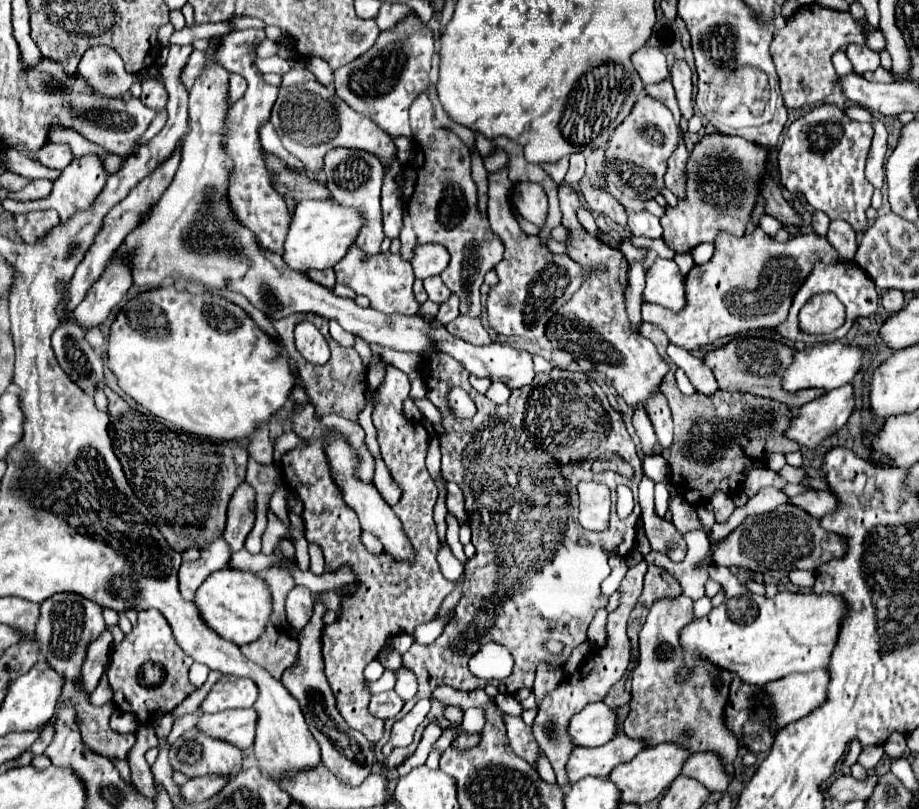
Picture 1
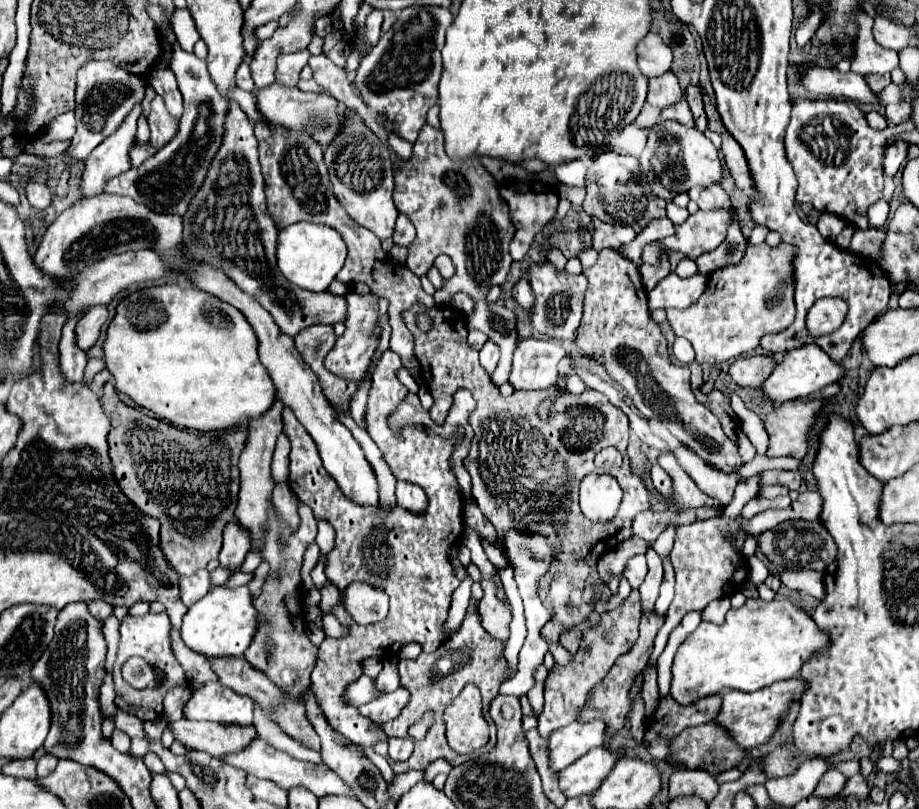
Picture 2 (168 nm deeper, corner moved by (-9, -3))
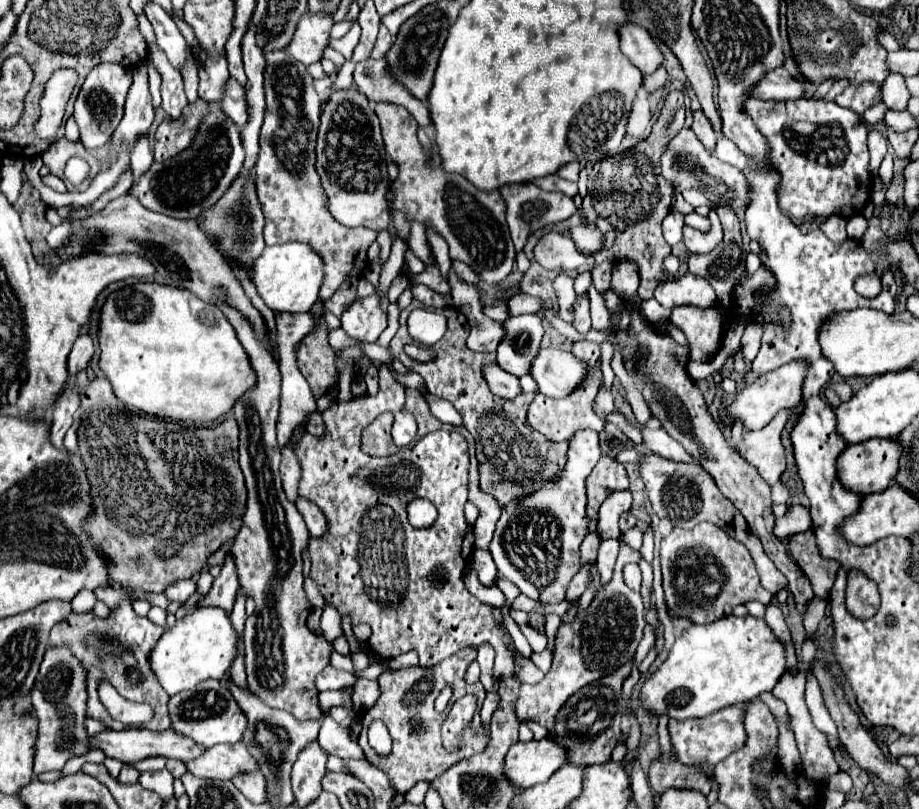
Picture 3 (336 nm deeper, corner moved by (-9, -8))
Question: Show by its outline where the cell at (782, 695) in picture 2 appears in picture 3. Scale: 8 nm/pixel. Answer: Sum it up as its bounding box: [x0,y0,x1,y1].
[669,706,745,770]

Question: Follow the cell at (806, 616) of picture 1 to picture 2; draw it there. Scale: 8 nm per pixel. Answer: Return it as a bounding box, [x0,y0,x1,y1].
[671,597,829,705]

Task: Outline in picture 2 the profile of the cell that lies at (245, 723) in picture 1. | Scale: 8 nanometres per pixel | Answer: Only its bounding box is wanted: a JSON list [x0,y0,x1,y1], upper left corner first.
[169,717,257,757]

